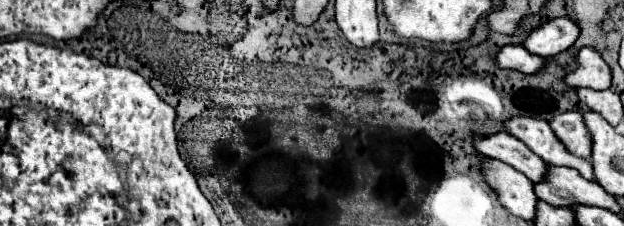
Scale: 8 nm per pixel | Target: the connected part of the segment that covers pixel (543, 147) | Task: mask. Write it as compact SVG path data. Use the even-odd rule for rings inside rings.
M513 116L503 122L503 128L507 134L519 138L525 142L527 148L531 148L539 158L543 158L547 164L557 166L569 166L579 170L579 174L587 180L593 180L593 168L589 166L589 160L577 158L557 142L553 130L545 120L537 120L531 116Z

